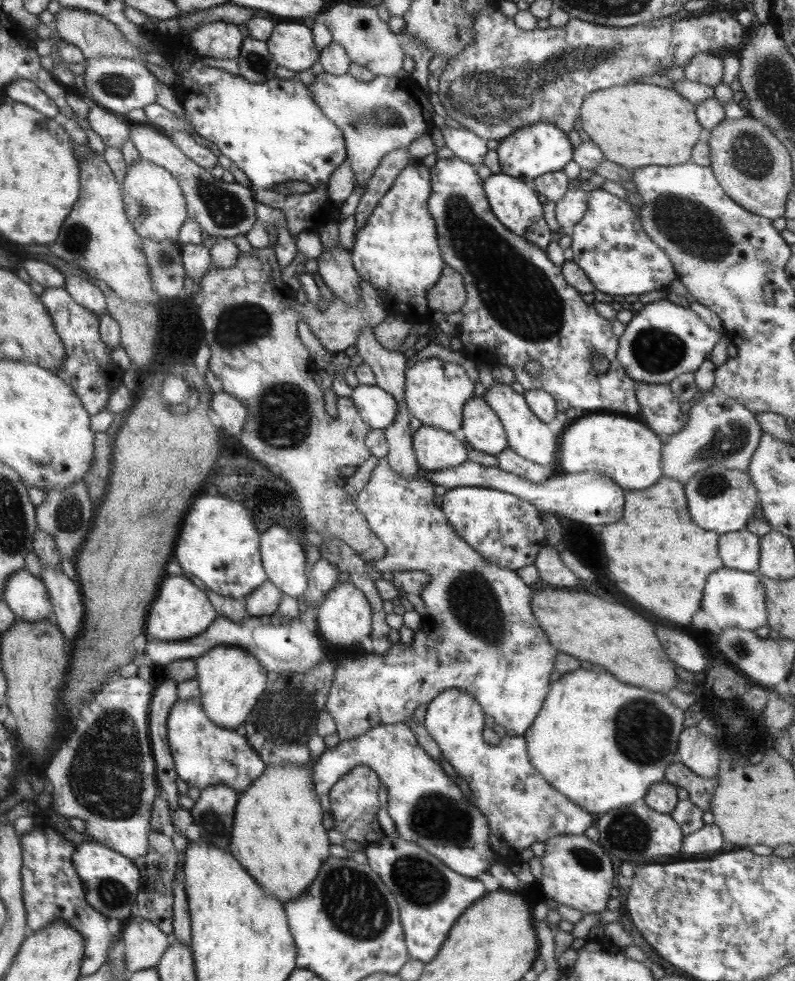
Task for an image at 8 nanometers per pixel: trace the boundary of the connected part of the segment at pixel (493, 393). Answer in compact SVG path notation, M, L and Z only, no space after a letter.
M494 380L493 384L483 392L482 399L500 420L506 434L507 447L516 455L522 456L532 463L548 467L556 466L558 435L553 435L547 429L547 425L529 410L521 393L519 394L513 391L510 386Z

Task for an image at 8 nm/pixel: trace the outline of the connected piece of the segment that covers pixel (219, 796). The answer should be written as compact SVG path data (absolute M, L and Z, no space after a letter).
M223 785L202 788L200 793L189 810L193 824L205 842L229 851L230 828L238 795L232 788Z

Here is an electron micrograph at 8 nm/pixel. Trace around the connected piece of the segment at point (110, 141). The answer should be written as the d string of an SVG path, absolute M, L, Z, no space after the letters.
M84 94L83 100L87 104L88 114L85 118L89 128L100 137L107 148L118 148L128 138L128 125L123 120L114 116L113 113L105 111L91 101L89 95Z

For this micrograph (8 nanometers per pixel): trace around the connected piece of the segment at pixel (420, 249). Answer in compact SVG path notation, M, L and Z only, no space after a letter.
M421 162L408 163L405 168L397 174L391 188L387 189L387 192L374 204L374 207L370 210L371 214L365 219L365 222L356 230L354 234L353 245L349 251L350 261L352 262L352 267L358 276L365 282L368 282L375 290L376 294L379 295L383 306L386 308L385 315L391 315L395 318L408 319L411 325L413 324L425 324L430 323L434 317L434 314L429 310L426 303L426 290L431 288L432 285L436 283L436 280L441 274L441 269L444 267L444 262L441 260L441 253L438 247L438 242L436 239L436 226L431 213L427 210L427 199L429 198L431 192L430 188L430 170L425 168L425 165Z

